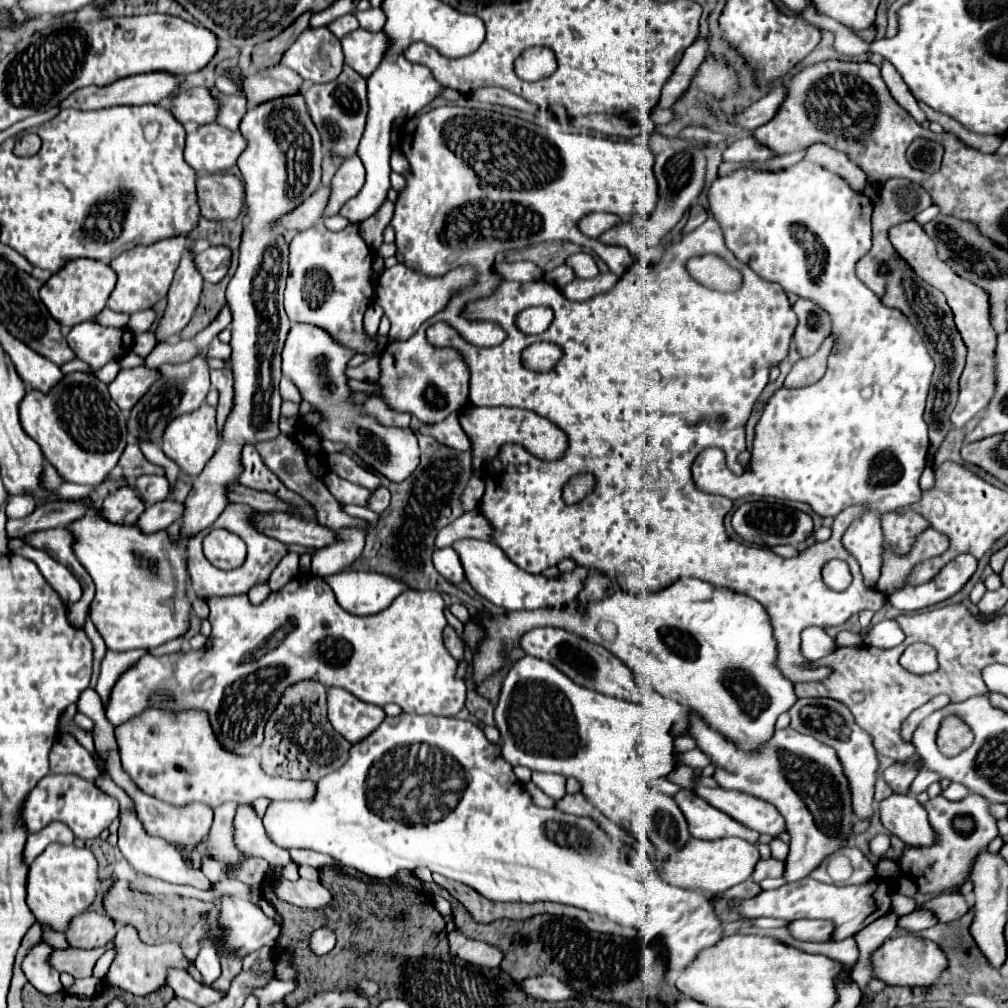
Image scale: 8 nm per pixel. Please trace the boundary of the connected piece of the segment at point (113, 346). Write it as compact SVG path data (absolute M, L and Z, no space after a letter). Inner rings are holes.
M87 320L71 328L67 344L79 360L89 364L91 370L99 370L107 362L119 360L131 350L133 334L127 328L105 328Z

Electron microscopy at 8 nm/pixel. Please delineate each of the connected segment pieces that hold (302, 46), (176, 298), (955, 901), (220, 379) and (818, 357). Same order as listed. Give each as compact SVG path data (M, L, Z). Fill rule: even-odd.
M307 28L299 34L297 42L293 42L289 50L285 50L281 64L289 66L291 70L297 70L303 80L311 80L317 84L335 80L343 68L343 52L339 38L335 38L327 28ZM319 52L331 58L331 66L325 72L315 66L315 58Z
M185 252L175 272L175 278L169 286L165 312L155 328L155 338L159 344L171 340L187 326L187 322L191 320L197 308L201 286L203 286L203 278L193 266L193 254Z
M945 892L945 894L939 894L931 900L927 900L921 908L933 910L933 914L939 918L939 922L953 922L969 910L969 904L967 904L965 896L961 896L959 892L957 894Z
M211 370L211 384L219 390L219 406L217 406L217 432L219 440L223 440L223 426L233 408L233 374L229 370Z
M829 336L821 348L817 350L817 354L813 354L811 358L801 358L793 364L791 372L785 378L785 388L803 388L809 384L815 384L817 380L821 380L821 376L825 374L827 368L827 356L831 352L833 346L833 338Z

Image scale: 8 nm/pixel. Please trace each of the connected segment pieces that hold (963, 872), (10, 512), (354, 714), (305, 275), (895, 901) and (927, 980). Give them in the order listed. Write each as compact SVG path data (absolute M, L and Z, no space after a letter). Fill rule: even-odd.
M969 794L961 802L951 802L937 796L923 806L929 814L935 842L933 846L905 846L897 858L901 874L913 876L921 894L961 888L969 880L969 870L973 870L977 854L981 854L981 850L985 850L987 844L997 836L995 818L989 814L989 802L977 794Z
M15 494L9 498L9 504L7 504L7 516L9 518L25 518L33 510L35 510L33 494Z
M327 688L327 714L331 726L351 744L367 738L385 720L383 708L365 704L341 688Z
M323 222L301 230L289 244L289 278L285 288L285 312L289 320L317 326L337 340L339 346L373 358L377 340L363 330L363 314L373 302L371 264L373 252L353 224L341 232L331 232Z
M897 892L891 895L892 905L891 911L895 912L898 917L913 912L916 909L916 903L913 898L903 896Z
M919 936L889 938L871 956L873 978L893 986L929 986L941 976L941 972L945 970L945 964L947 964L947 958L941 952L941 948L935 942Z

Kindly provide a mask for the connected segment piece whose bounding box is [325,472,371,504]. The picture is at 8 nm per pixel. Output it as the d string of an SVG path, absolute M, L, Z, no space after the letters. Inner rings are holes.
M333 472L325 476L325 486L329 488L329 492L335 496L339 504L365 504L371 494L367 488L357 486L349 480L343 480Z

